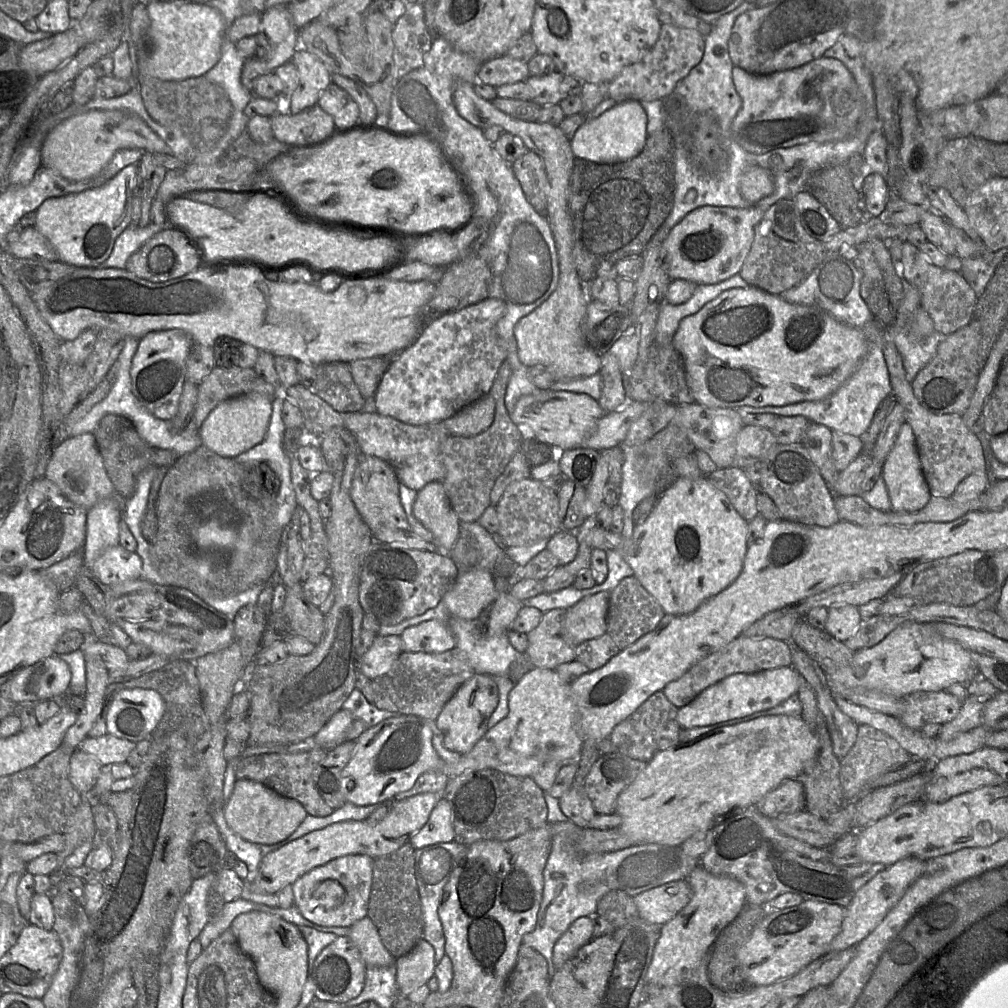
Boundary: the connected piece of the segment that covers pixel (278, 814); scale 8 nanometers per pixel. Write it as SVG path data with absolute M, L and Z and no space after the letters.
M240 779L224 809L229 828L244 840L261 845L273 845L287 839L308 815L301 803L286 798L262 783Z

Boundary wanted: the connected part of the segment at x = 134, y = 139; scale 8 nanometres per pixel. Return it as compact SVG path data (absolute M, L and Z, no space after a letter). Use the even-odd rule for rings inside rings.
M90 110L61 121L41 146L41 167L54 170L71 181L96 177L118 150L140 149L171 154L172 149L138 115L121 110Z

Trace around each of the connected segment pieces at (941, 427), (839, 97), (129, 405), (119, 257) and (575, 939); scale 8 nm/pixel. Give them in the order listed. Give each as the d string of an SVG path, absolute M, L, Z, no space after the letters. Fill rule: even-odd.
M887 339L883 346L884 357L890 373L892 392L901 403L905 420L914 432L922 472L931 495L949 498L967 476L975 472L987 473L987 462L979 437L966 426L960 414L935 414L925 409L914 395L906 379L902 357L895 343Z
M821 56L799 67L759 75L733 67L733 81L742 106L731 125L733 140L745 151L763 154L809 142L837 142L855 135L865 119L865 97L848 68L838 59Z
M135 337L125 338L124 346L117 358L117 360L120 362L119 369L109 393L102 401L94 405L90 412L71 428L69 433L67 433L67 431L64 431L61 423L52 437L52 449L57 447L69 437L78 436L87 432L94 433L97 425L99 424L99 421L109 414L117 414L127 417L132 422L141 439L148 446L171 450L172 452L175 452L178 457L189 454L203 445L199 430L174 429L174 427L172 426L172 422L161 420L155 417L133 395L133 392L131 390L130 369L133 357L138 349L138 345L139 339Z
M131 224L118 236L110 256L100 267L125 268L129 257L161 228L161 225L154 224L145 227Z
M586 916L576 919L553 947L553 965L559 969L573 958L577 951L593 936L593 918Z

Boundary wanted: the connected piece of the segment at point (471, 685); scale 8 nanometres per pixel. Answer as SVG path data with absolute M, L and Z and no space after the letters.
M473 674L454 693L439 713L435 724L443 734L444 747L461 755L468 753L487 732L487 724L499 702L495 678Z

